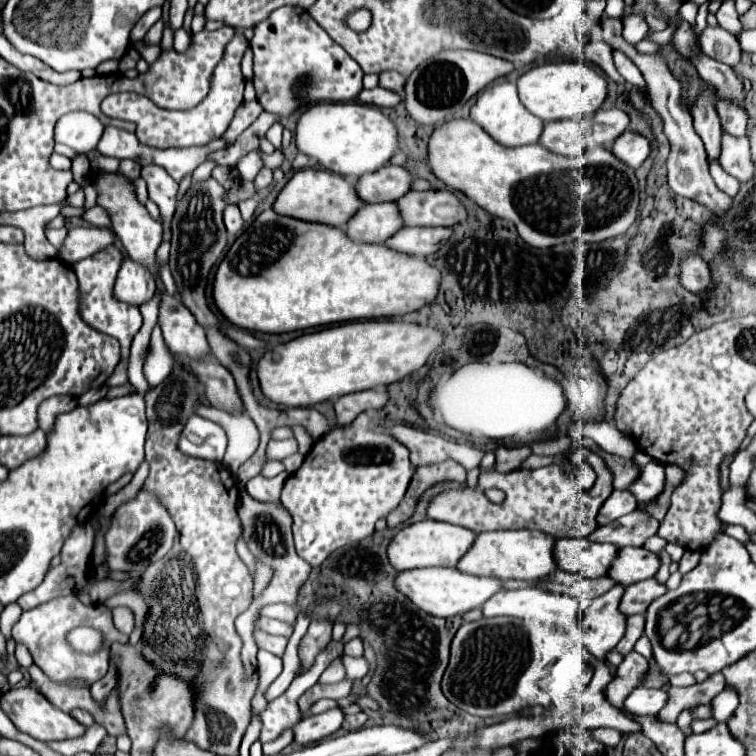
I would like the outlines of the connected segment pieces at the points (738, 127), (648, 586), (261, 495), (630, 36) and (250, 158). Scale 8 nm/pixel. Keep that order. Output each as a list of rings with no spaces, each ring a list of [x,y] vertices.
[[[719,101],[717,113],[721,117],[721,127],[725,131],[729,131],[731,135],[745,135],[747,113],[743,111],[743,107],[739,107],[737,103],[731,103],[731,101],[727,101],[727,103]]]
[[[649,579],[649,581],[641,581],[641,583],[633,583],[629,587],[625,587],[625,593],[621,597],[621,603],[619,603],[619,611],[623,615],[639,615],[639,613],[645,613],[647,607],[665,593],[665,585],[657,583],[655,579]]]
[[[285,471],[279,473],[277,477],[273,477],[273,479],[265,479],[265,477],[257,475],[257,477],[253,477],[253,479],[247,483],[247,493],[249,493],[255,501],[279,505],[281,489],[283,489],[285,479],[287,479],[287,473],[285,473]]]
[[[633,13],[623,17],[623,39],[627,43],[631,43],[631,45],[639,43],[647,35],[647,31],[649,31],[649,27],[643,17],[637,19],[637,15],[633,15]]]
[[[255,149],[255,151],[249,151],[245,157],[239,159],[237,163],[237,171],[239,171],[239,177],[243,181],[253,181],[255,175],[263,169],[263,159],[261,159],[261,153]]]

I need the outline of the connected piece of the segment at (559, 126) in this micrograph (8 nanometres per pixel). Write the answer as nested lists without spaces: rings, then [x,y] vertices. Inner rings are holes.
[[[565,119],[545,123],[545,131],[539,139],[543,147],[553,153],[575,157],[587,147],[587,131],[591,131],[589,119]]]

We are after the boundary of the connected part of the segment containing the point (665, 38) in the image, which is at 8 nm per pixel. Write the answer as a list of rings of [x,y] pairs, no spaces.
[[[675,23],[673,25],[668,25],[667,28],[663,31],[657,33],[651,33],[647,36],[647,39],[651,39],[654,43],[660,45],[667,45],[669,41],[671,41],[671,37],[673,36],[673,31],[675,31]]]

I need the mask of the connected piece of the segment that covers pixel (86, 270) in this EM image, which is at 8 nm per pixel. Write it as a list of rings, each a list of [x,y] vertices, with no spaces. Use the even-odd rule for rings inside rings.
[[[109,245],[103,251],[91,255],[89,259],[77,261],[73,265],[73,271],[79,279],[79,313],[81,313],[81,319],[89,327],[93,327],[95,331],[115,337],[121,343],[121,357],[127,359],[131,341],[143,325],[143,317],[141,317],[137,307],[129,305],[129,303],[119,303],[113,295],[113,283],[115,283],[117,267],[121,265],[121,259],[123,259],[123,253],[117,247]]]

